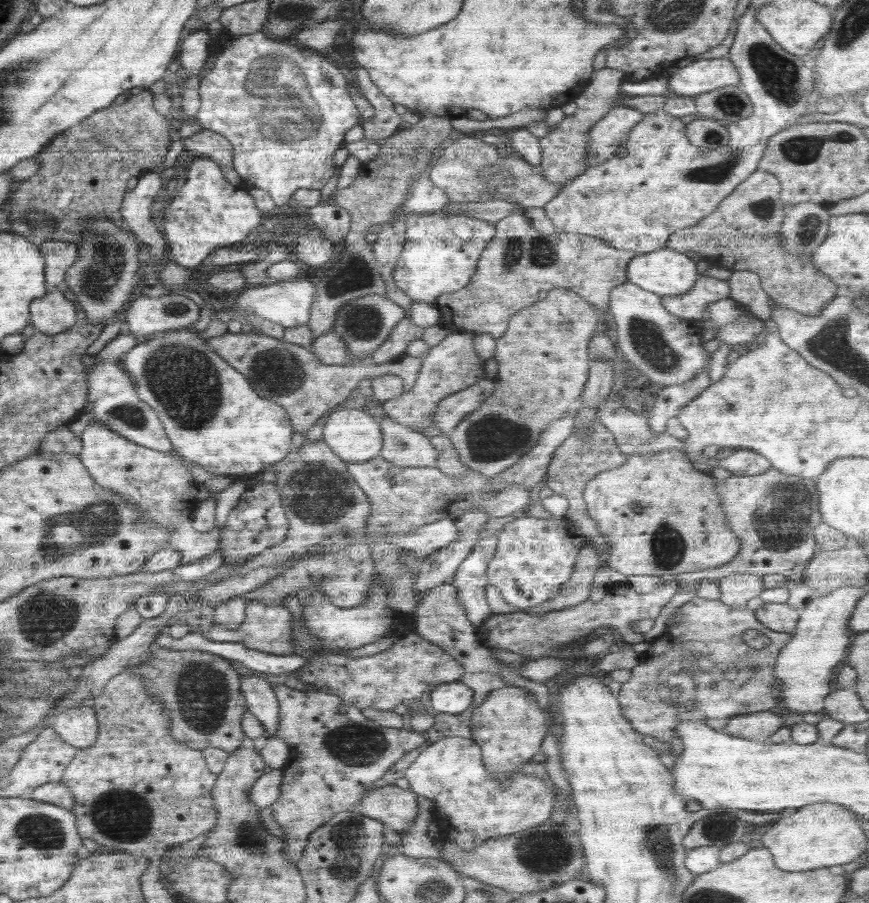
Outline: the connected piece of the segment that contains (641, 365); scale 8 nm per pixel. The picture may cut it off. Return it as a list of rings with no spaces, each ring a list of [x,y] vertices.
[[[630,281],[613,288],[609,296],[609,310],[617,324],[612,338],[620,359],[628,361],[637,374],[644,374],[656,388],[689,381],[705,369],[707,358],[712,358],[702,347],[704,329],[700,322],[670,314],[662,306],[661,298]]]

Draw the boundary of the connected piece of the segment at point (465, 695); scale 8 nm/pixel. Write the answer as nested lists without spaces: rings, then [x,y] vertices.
[[[459,681],[442,684],[430,694],[430,706],[437,713],[458,715],[470,707],[474,692]]]

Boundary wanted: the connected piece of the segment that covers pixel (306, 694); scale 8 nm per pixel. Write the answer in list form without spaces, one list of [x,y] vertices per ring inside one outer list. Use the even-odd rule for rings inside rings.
[[[285,685],[273,686],[279,703],[278,728],[274,737],[280,738],[290,748],[280,794],[270,806],[274,820],[280,824],[285,835],[280,838],[287,844],[285,855],[295,865],[303,855],[310,833],[329,822],[336,814],[356,809],[363,794],[372,789],[373,782],[382,778],[386,771],[400,760],[400,757],[424,745],[422,733],[407,729],[385,727],[366,718],[361,710],[346,706],[334,694],[316,690],[298,691]]]

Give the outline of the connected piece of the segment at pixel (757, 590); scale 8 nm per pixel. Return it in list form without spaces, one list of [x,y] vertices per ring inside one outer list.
[[[733,574],[721,578],[719,601],[731,607],[744,607],[748,600],[758,597],[764,590],[762,576],[752,574]]]

